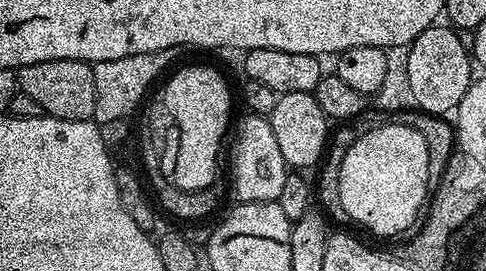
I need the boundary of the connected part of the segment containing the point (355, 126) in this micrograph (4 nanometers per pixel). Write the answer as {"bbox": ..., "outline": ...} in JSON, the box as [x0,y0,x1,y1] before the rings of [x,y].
{"bbox":[314,110,458,222],"outline":[[[365,110],[359,116],[354,116],[351,120],[341,123],[337,127],[340,129],[337,132],[335,129],[331,133],[326,155],[318,168],[320,177],[314,180],[314,192],[318,197],[318,204],[321,204],[319,207],[326,213],[329,221],[335,222],[335,220],[341,220],[344,222],[348,220],[346,210],[342,210],[342,198],[338,198],[338,174],[342,174],[342,158],[346,158],[346,150],[350,150],[350,146],[354,146],[354,142],[358,142],[358,138],[362,138],[362,134],[370,134],[370,130],[374,130],[375,128],[381,128],[387,124],[405,124],[414,130],[418,130],[418,134],[422,134],[422,138],[426,138],[426,150],[430,154],[430,166],[428,170],[431,179],[438,182],[442,178],[442,174],[446,170],[450,158],[458,148],[453,125],[445,117],[431,116],[429,112],[421,112],[419,110],[411,111],[392,113]]]}

